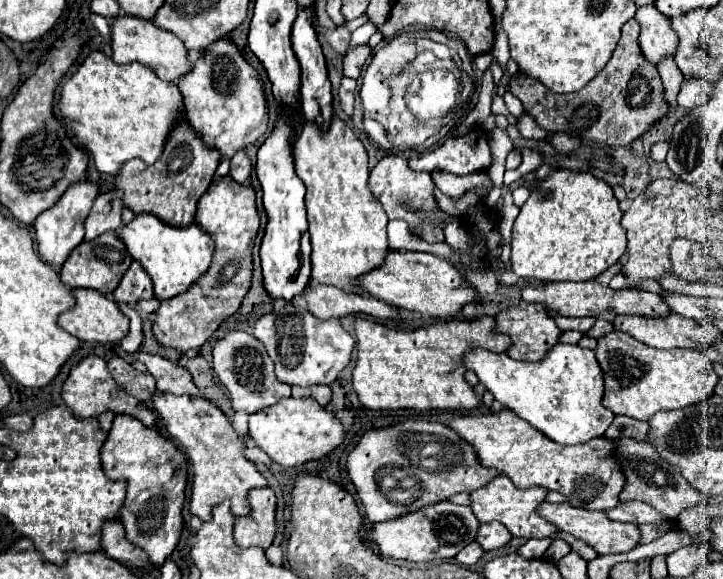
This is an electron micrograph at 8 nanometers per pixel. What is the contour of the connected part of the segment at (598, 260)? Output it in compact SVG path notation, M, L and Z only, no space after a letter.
M556 170L540 188L548 192L548 198L544 200L540 192L534 192L514 222L512 270L516 276L542 282L586 282L620 260L628 240L620 226L618 200L604 180L592 174Z

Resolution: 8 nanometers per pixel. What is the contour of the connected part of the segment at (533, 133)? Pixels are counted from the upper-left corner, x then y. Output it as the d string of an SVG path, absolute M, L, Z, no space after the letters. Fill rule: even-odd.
M524 114L522 118L518 118L518 130L520 130L520 134L524 136L524 138L534 138L536 142L542 142L542 140L548 140L548 132L546 130L542 130L538 124L536 124L536 120L532 118L532 116L528 116L528 114Z

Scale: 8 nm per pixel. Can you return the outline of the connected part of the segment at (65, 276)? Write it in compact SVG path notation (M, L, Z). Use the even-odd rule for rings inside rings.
M106 232L92 242L86 240L80 242L80 246L72 250L72 254L68 256L68 260L60 270L60 280L68 288L90 288L90 290L98 290L100 294L110 294L116 290L130 264L132 264L132 256L128 254L128 250L124 250L120 238L116 238L114 232Z

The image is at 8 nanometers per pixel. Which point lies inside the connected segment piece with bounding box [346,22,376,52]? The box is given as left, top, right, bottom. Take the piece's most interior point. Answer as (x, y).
(361, 36)

